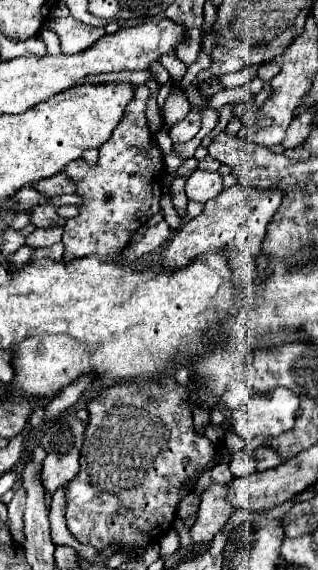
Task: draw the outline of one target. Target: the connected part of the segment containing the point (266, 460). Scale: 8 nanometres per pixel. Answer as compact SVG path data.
M260 446L252 452L258 460L258 466L256 470L270 470L270 468L276 468L278 464L282 464L284 460L280 458L280 454L274 450L274 448L268 448L268 446Z

